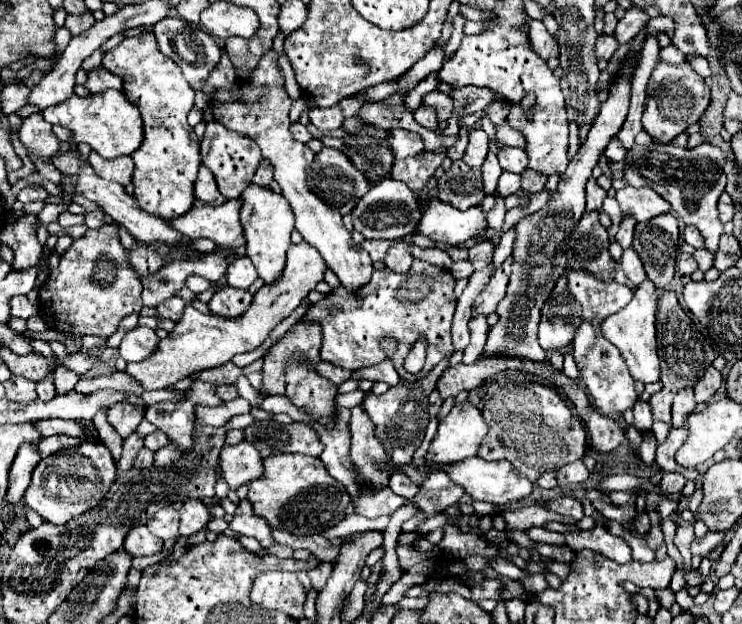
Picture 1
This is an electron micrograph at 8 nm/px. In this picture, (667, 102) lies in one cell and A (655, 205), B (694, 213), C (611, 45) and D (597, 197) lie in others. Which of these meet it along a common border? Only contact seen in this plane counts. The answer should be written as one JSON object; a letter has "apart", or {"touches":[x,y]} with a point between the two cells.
{"A":"apart","B":{"touches":[661,143]},"C":"apart","D":"apart"}

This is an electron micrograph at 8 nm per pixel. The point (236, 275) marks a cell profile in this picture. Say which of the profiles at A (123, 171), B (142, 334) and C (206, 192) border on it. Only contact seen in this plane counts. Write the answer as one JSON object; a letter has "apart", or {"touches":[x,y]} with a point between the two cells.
{"A":"apart","B":"apart","C":"apart"}

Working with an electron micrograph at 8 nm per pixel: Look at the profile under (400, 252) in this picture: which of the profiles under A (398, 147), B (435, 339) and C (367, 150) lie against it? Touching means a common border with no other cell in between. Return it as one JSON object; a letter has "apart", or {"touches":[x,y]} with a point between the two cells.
{"A":"apart","B":{"touches":[399,272]},"C":"apart"}

